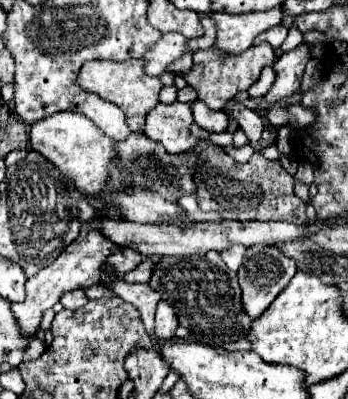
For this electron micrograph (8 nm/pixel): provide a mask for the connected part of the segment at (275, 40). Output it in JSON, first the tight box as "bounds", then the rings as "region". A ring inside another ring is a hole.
{"bounds":[253,24,287,49],"region":[[[279,24],[258,35],[258,37],[254,39],[253,46],[259,45],[262,42],[268,42],[271,46],[275,46],[275,49],[277,49],[286,39],[287,33],[287,28],[284,25]]]}

